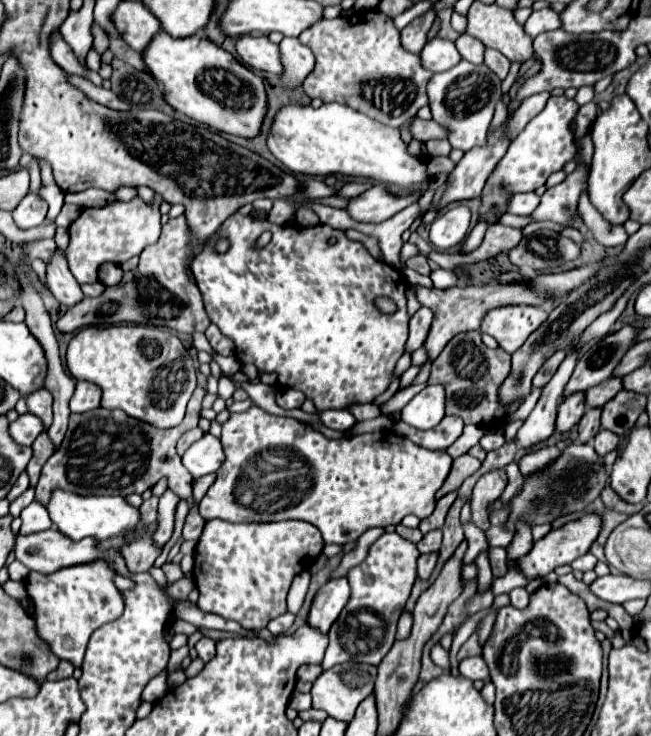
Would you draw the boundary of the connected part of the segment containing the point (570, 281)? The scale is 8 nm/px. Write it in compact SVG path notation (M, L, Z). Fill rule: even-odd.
M606 259L596 261L596 263L588 263L588 265L564 271L564 273L556 273L556 275L534 275L530 279L516 281L516 283L486 283L486 285L448 287L448 289L428 289L422 285L416 285L414 289L416 289L418 303L432 309L432 313L434 313L434 321L432 321L430 333L426 337L426 343L424 343L424 349L428 353L428 361L436 359L440 355L440 349L444 349L444 345L456 333L478 329L484 315L490 309L506 307L506 305L534 305L534 307L538 307L544 303L552 303L554 299L560 299L564 293L568 295L570 291L580 287L586 279L592 279L602 269L606 269Z

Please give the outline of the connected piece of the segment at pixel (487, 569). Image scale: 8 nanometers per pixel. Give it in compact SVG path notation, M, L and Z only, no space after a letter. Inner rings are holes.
M482 552L474 561L478 568L477 588L481 594L485 592L493 580L492 569L488 559L488 552Z

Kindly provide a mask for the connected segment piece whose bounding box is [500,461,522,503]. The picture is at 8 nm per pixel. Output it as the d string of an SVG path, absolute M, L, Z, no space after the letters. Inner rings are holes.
M512 461L512 463L506 467L506 473L508 473L508 485L506 485L506 489L504 489L502 497L500 497L502 503L508 503L508 501L520 491L520 487L522 487L522 473L520 473L516 461Z

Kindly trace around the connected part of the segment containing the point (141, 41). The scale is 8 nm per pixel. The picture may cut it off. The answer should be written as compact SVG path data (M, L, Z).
M120 1L112 19L122 39L138 53L144 53L154 35L162 31L160 21L156 21L142 1Z

